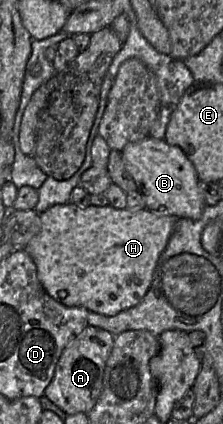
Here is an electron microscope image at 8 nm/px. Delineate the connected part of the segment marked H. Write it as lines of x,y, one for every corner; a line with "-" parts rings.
71,202
66,204
54,205
44,212
40,213
41,229
25,246
24,250
31,256
36,265
37,278
47,294
57,302
67,307
84,307
88,311
113,316
119,312
136,306
147,293
153,278
154,269
157,261
165,249
168,240
173,232
174,223
177,221
176,216
158,215
147,208
132,210
129,208
116,209
111,205
81,207

